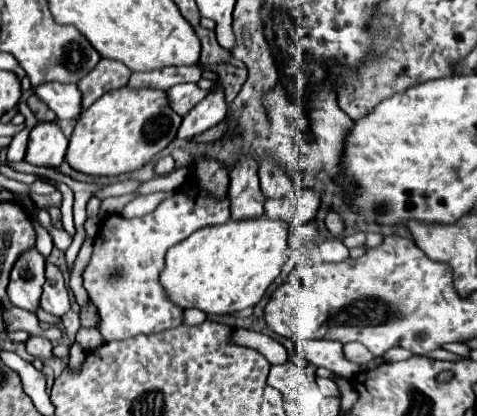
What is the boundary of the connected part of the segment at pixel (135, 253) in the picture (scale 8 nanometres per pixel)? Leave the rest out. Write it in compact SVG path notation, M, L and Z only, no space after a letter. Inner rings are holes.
M189 175L175 191L169 191L169 197L171 201L159 203L157 209L145 217L123 219L113 215L101 223L101 231L93 243L93 257L83 273L83 285L99 309L99 331L105 341L121 341L139 333L159 333L179 327L183 323L183 311L169 303L169 297L163 295L159 285L159 275L165 269L165 255L169 247L185 241L197 229L231 219L229 197L217 199L203 192L195 175ZM187 189L190 194L183 195Z

